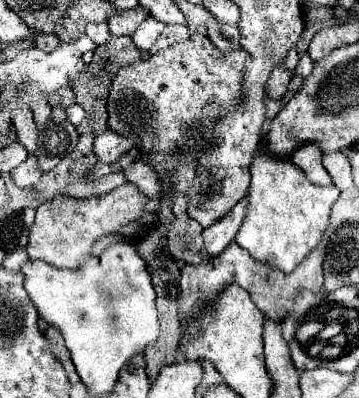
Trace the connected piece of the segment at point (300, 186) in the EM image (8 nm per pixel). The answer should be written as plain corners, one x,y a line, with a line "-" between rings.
256,155
250,165
252,181
248,187
248,213
236,235
236,243
254,259
268,263
284,273
294,267
322,241
328,229
330,207
340,191
334,185
320,187
310,183
304,173
288,159
272,155

